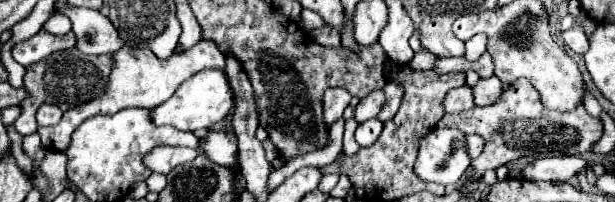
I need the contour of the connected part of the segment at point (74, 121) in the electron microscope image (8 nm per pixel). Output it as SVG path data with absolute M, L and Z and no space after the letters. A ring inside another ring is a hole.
M200 40L192 48L184 52L174 52L170 58L160 60L150 48L120 48L114 56L114 68L110 72L110 84L106 88L106 94L102 98L96 98L88 104L76 106L68 112L64 112L62 120L48 130L48 142L50 150L66 150L66 144L70 144L70 134L88 118L98 116L98 114L116 114L124 108L130 106L140 106L140 108L156 108L158 104L166 102L182 82L186 82L190 76L204 68L224 68L224 54L218 50L218 44L214 40Z

